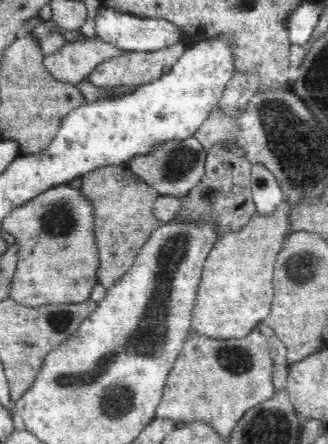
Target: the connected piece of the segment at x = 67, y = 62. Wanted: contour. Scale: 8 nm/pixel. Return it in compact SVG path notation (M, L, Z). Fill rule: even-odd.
M88 38L80 43L65 44L60 53L44 58L43 64L54 79L77 86L89 79L100 64L126 54L126 51L114 48L113 44Z

